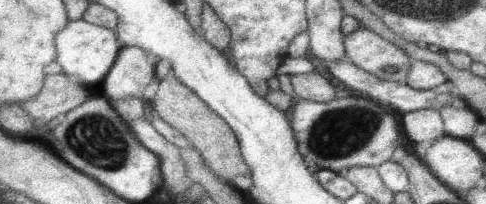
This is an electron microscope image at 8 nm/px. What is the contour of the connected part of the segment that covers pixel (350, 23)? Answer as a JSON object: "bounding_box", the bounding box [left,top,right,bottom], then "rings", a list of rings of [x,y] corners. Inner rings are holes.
{"bounding_box":[341,16,413,82],"rings":[[[345,16],[341,20],[341,34],[345,36],[345,60],[355,64],[357,68],[381,78],[381,80],[391,80],[391,82],[403,82],[407,78],[407,72],[413,64],[413,60],[397,46],[391,44],[389,40],[381,40],[377,34],[369,32],[367,28],[361,28],[361,22],[353,16]]]}

